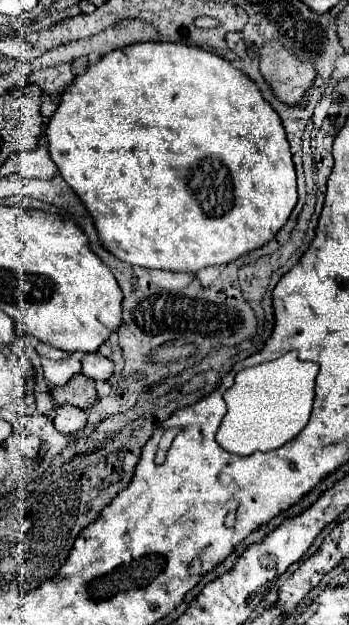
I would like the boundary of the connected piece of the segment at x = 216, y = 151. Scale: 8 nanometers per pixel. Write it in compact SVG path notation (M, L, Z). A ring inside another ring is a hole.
M143 42L105 54L97 64L89 66L83 76L77 76L73 84L65 90L57 112L51 116L47 124L47 140L49 140L51 160L57 164L63 180L85 202L89 214L95 220L103 246L127 264L171 270L171 272L191 272L191 274L197 274L201 268L207 266L229 264L239 256L271 242L275 234L285 226L287 218L291 216L297 204L295 166L291 160L289 142L285 138L279 114L261 96L257 84L247 74L237 70L225 58L195 46L191 48L187 44L173 44L173 42Z

